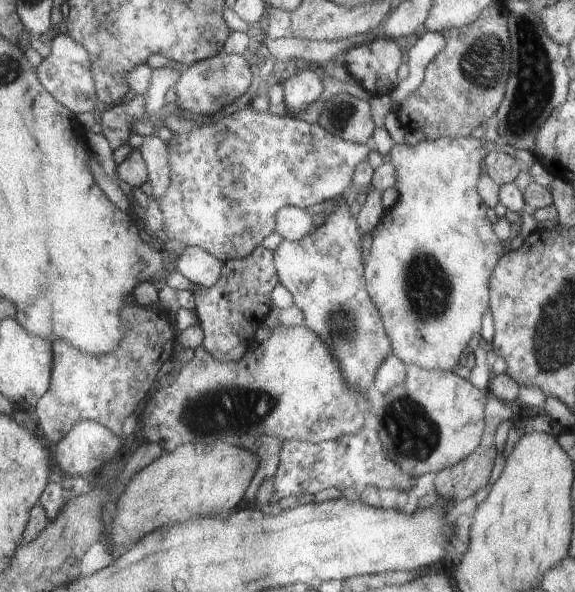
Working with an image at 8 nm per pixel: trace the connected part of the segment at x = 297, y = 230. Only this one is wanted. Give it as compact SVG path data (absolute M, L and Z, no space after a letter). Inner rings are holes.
M296 206L284 207L278 213L276 231L291 242L300 241L313 231L313 215Z

